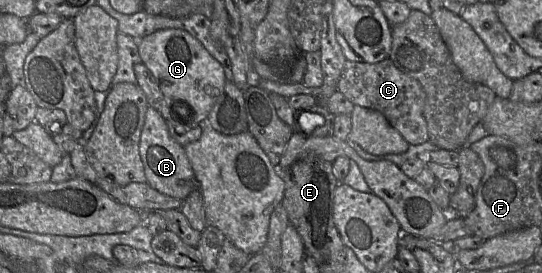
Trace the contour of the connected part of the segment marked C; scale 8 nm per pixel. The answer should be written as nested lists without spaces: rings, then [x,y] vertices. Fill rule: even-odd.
[[[390,59],[377,63],[346,60],[337,89],[354,105],[380,111],[410,145],[429,141],[424,117],[426,94],[416,79],[401,72]]]

